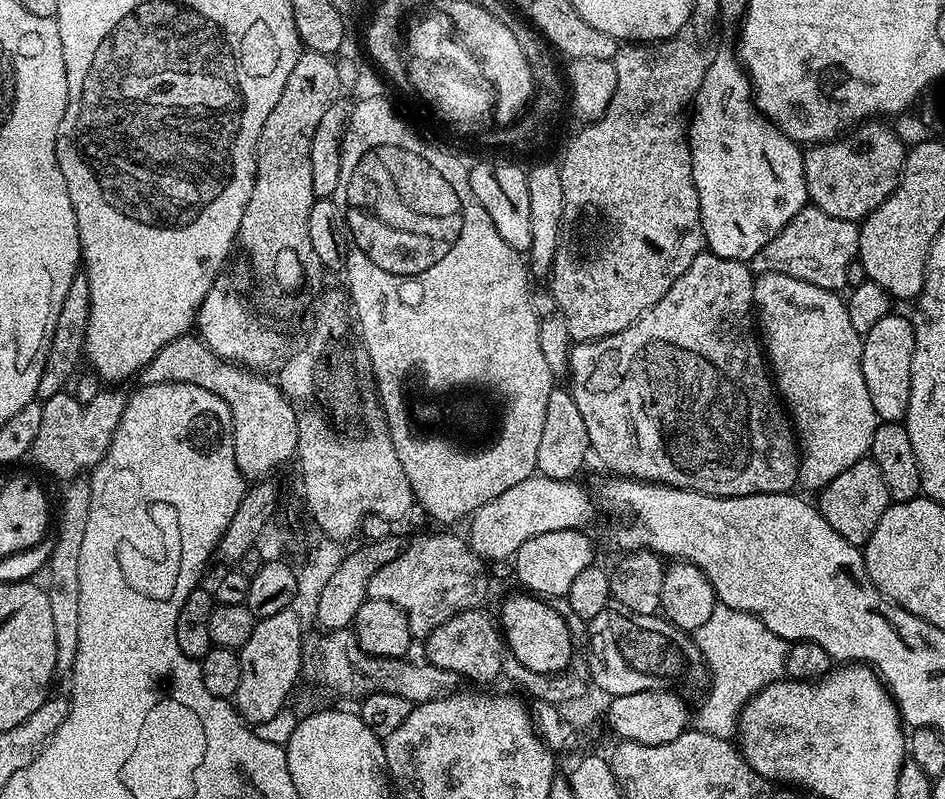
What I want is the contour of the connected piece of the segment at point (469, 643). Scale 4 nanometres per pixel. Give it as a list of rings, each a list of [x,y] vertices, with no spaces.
[[[479,607],[458,612],[451,616],[442,626],[438,626],[423,641],[427,663],[442,670],[456,672],[465,681],[473,680],[473,685],[488,686],[491,680],[501,679],[501,668],[506,655],[506,645],[497,621]]]

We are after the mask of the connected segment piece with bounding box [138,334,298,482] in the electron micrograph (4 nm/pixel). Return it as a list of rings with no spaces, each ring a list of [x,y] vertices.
[[[189,334],[166,342],[158,354],[138,374],[141,385],[182,382],[202,386],[210,394],[218,394],[232,415],[232,437],[234,438],[234,458],[238,470],[245,481],[264,482],[271,472],[276,472],[288,459],[296,456],[298,446],[298,408],[285,396],[275,379],[267,380],[267,375],[249,370],[231,360],[224,360],[210,346],[206,346],[199,335]]]

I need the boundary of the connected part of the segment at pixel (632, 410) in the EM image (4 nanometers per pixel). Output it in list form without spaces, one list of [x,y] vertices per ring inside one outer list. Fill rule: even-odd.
[[[702,251],[698,254],[698,258],[694,258],[694,262],[690,262],[686,274],[682,274],[682,278],[678,278],[678,282],[674,282],[674,286],[670,286],[670,290],[666,290],[666,294],[662,294],[662,298],[658,303],[656,303],[650,310],[646,310],[646,314],[642,314],[638,317],[638,319],[626,330],[622,330],[618,334],[610,334],[601,340],[586,340],[571,345],[568,354],[566,384],[572,393],[575,405],[578,406],[578,410],[582,414],[583,420],[586,421],[586,434],[590,434],[591,455],[593,457],[597,456],[597,458],[600,459],[610,471],[612,471],[609,473],[630,480],[644,480],[647,484],[668,484],[671,488],[683,488],[685,492],[701,492],[707,496],[749,496],[750,494],[766,494],[767,492],[792,492],[793,489],[797,487],[800,478],[800,453],[798,451],[798,441],[794,435],[794,429],[790,423],[789,417],[786,415],[785,409],[782,407],[781,401],[778,399],[778,393],[774,387],[773,381],[770,379],[770,372],[766,367],[765,353],[762,351],[761,345],[760,348],[756,345],[756,336],[752,333],[752,324],[754,328],[754,305],[752,303],[753,283],[754,273],[745,261],[731,260],[730,258],[718,258],[710,251]]]

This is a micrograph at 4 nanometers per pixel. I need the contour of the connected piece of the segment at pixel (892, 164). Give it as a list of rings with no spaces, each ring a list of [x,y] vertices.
[[[865,122],[839,140],[811,145],[804,152],[806,190],[811,207],[830,214],[830,218],[863,221],[875,208],[882,206],[882,202],[886,202],[888,195],[898,186],[904,169],[905,155],[904,143],[899,140],[894,128],[884,122]]]

